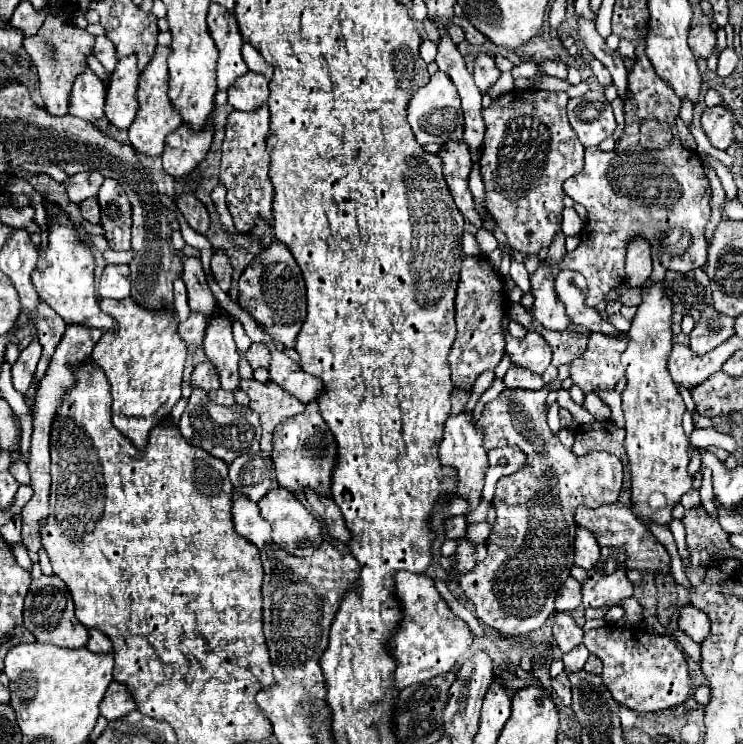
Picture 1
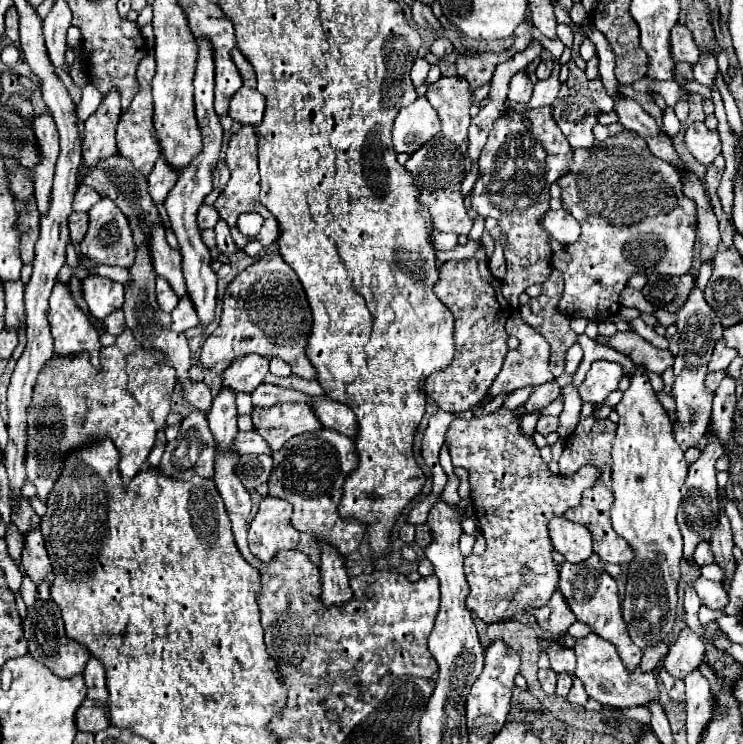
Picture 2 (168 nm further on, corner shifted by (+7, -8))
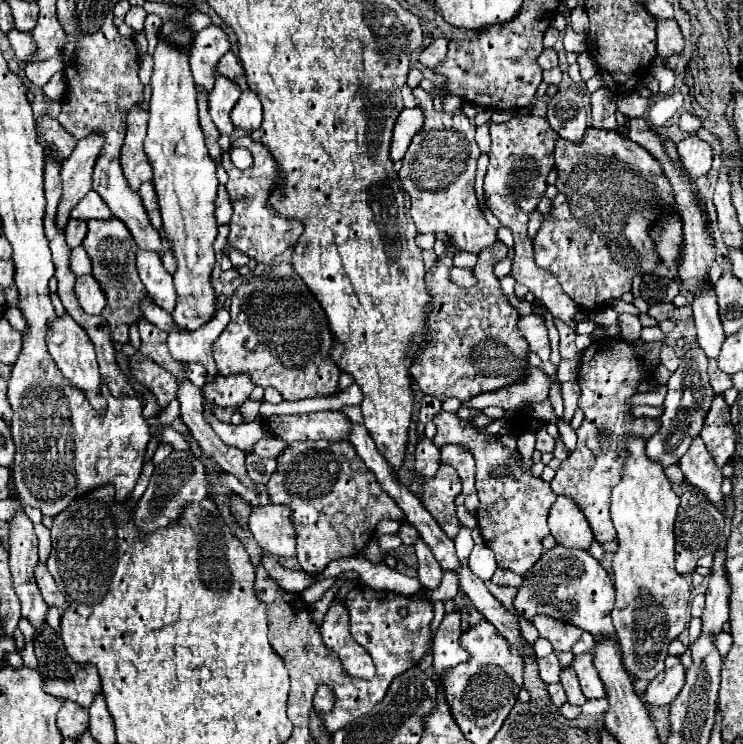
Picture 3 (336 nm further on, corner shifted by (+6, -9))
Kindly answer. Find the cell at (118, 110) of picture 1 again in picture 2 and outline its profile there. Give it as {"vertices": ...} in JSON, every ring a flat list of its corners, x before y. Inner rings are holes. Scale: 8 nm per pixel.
{"vertices":[[108,94,98,110,84,122,84,136,82,136,82,164,86,168,94,168,100,160,106,160,118,152,116,148,116,122,120,118,120,94]]}

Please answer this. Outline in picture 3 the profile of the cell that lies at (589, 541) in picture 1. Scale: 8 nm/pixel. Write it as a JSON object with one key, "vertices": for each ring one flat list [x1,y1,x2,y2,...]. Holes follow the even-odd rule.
{"vertices":[[559,495,549,511,549,529,559,545,569,549,589,551,593,543,593,531,579,511,579,507,569,499]]}

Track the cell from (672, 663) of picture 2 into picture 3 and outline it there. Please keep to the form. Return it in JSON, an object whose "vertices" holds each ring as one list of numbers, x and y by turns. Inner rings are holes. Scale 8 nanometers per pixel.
{"vertices":[[669,655,665,661,665,671,661,671,647,687,647,693,643,697,643,703,649,705,669,705,681,687,685,685,685,667,679,659,679,655]]}

